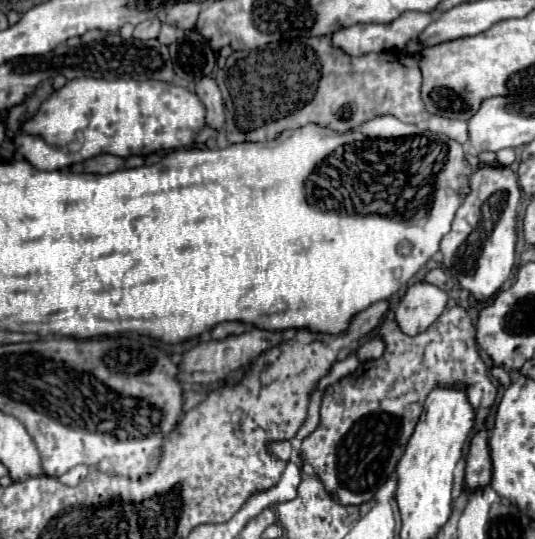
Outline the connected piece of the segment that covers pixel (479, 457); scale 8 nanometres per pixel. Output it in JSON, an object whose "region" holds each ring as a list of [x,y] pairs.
{"region":[[[482,429],[470,441],[464,469],[464,485],[468,491],[476,491],[476,487],[490,485],[490,477],[492,477],[492,459],[488,447],[488,431]]]}

